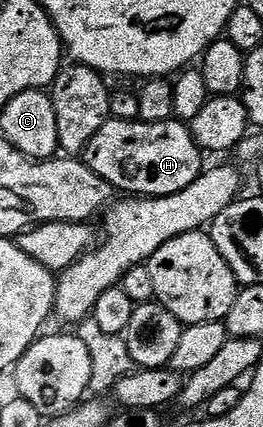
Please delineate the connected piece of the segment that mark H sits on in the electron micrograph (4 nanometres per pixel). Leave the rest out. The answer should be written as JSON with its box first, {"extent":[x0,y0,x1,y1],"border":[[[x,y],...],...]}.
{"extent":[85,117,204,197],"border":[[[172,117],[160,123],[142,121],[121,121],[110,118],[107,124],[89,141],[85,152],[85,162],[105,181],[109,181],[116,192],[131,197],[154,197],[157,195],[179,195],[181,189],[193,185],[193,181],[204,170],[204,152],[199,150],[197,141],[191,136],[191,128]]]}

